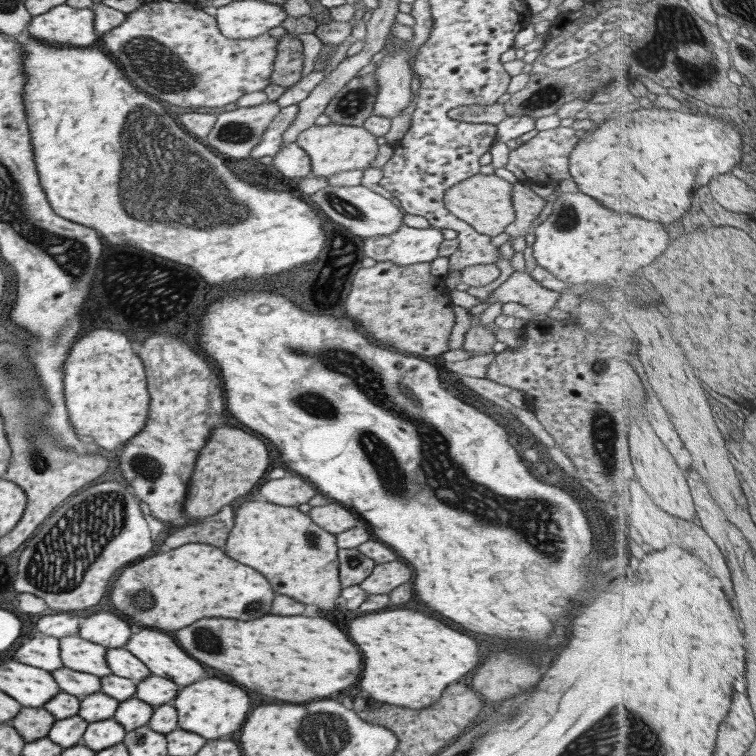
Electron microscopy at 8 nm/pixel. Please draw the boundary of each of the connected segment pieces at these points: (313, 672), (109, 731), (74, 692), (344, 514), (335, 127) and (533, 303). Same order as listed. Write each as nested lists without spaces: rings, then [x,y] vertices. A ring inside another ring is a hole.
[[[264,616],[254,622],[236,622],[230,618],[202,618],[200,622],[176,632],[178,644],[196,660],[232,676],[234,682],[284,702],[310,702],[328,698],[354,684],[362,672],[362,656],[348,636],[330,620],[310,616]]]
[[[113,718],[99,720],[88,723],[81,743],[94,752],[100,752],[105,748],[122,743],[125,739],[125,733],[124,727]]]
[[[62,666],[58,670],[54,670],[52,676],[61,688],[61,692],[72,696],[83,698],[101,692],[101,678],[93,674]]]
[[[329,501],[326,505],[312,507],[307,515],[314,521],[314,524],[335,535],[359,524],[348,508],[333,501]]]
[[[332,122],[325,126],[312,125],[304,129],[298,135],[297,142],[298,146],[310,157],[313,168],[311,176],[323,177],[326,180],[336,172],[356,168],[366,170],[376,158],[379,149],[375,136],[367,128]]]
[[[514,271],[497,289],[489,294],[488,302],[499,300],[504,303],[512,301],[526,306],[534,320],[549,320],[548,312],[555,307],[560,298],[559,291],[551,291],[528,271]]]

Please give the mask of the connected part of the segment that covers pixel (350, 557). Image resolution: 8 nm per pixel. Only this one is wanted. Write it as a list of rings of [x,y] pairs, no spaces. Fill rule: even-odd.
[[[339,548],[339,579],[343,588],[360,584],[374,570],[375,562],[357,548]]]

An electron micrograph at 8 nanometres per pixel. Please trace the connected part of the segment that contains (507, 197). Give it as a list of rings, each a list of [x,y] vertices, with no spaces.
[[[475,174],[445,191],[446,208],[480,234],[493,237],[514,222],[513,184],[497,175]]]

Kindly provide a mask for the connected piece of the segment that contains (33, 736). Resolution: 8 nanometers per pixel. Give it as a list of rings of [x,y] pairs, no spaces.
[[[21,707],[20,712],[8,723],[18,731],[25,742],[34,742],[47,737],[56,721],[44,707]]]

